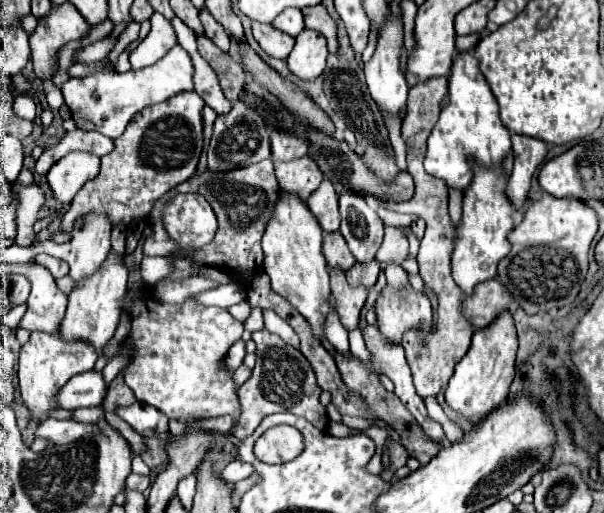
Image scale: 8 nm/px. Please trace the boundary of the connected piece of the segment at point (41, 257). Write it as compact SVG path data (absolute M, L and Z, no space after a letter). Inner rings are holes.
M38 254L38 256L36 256L36 262L44 264L44 266L50 270L50 274L54 276L54 280L60 280L62 276L68 274L68 264L66 264L64 260L52 258L52 256L48 256L48 254Z

